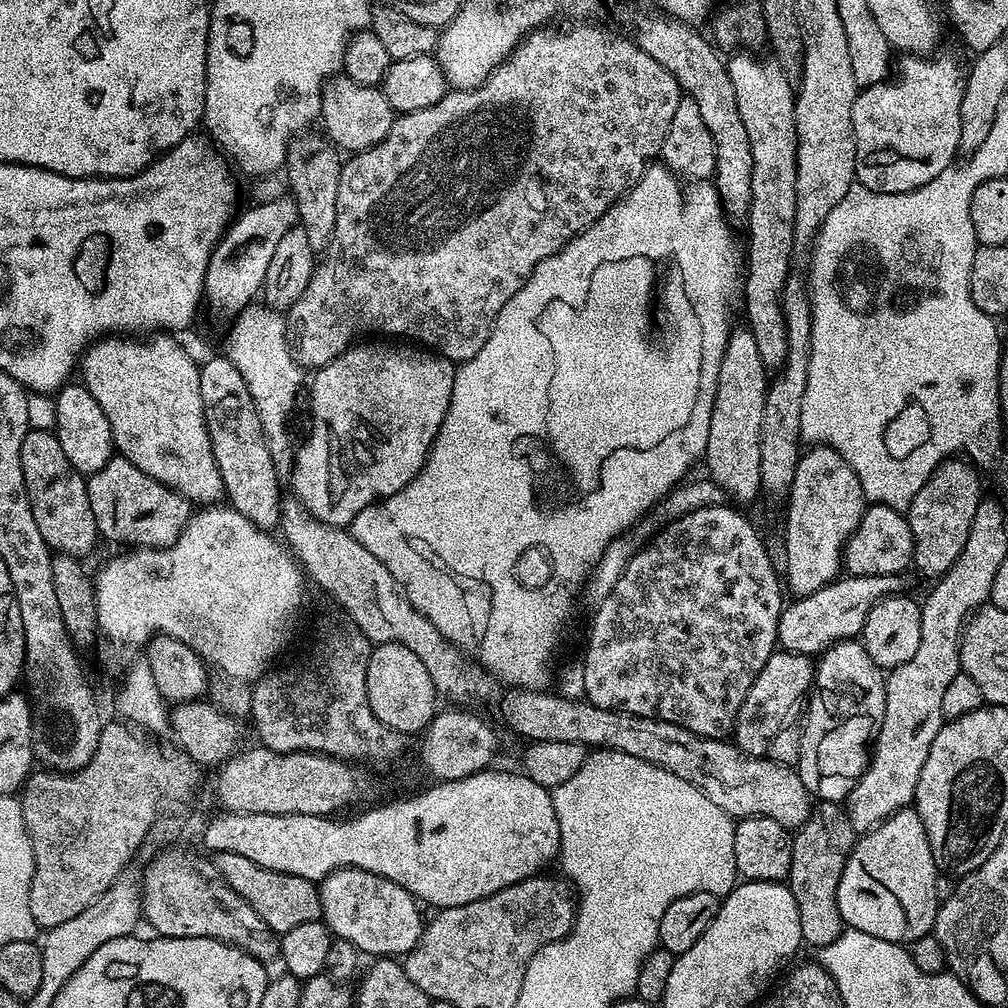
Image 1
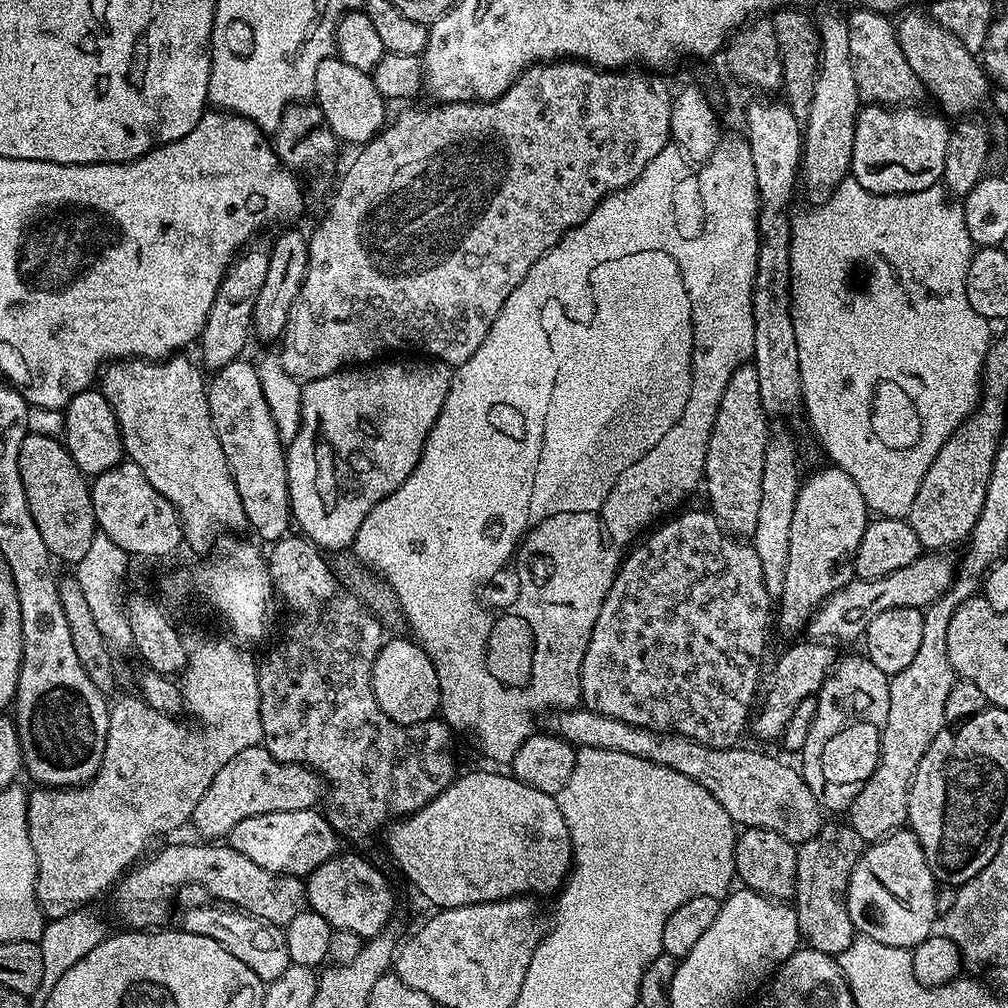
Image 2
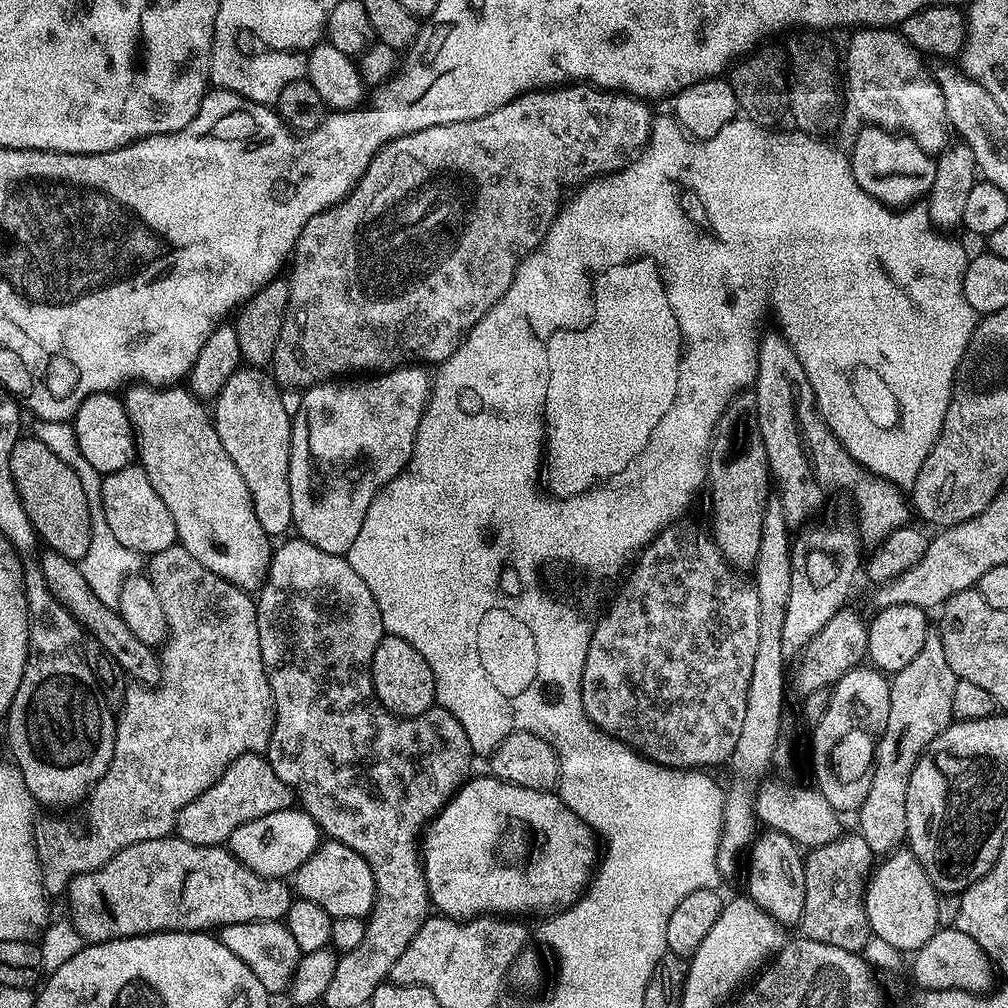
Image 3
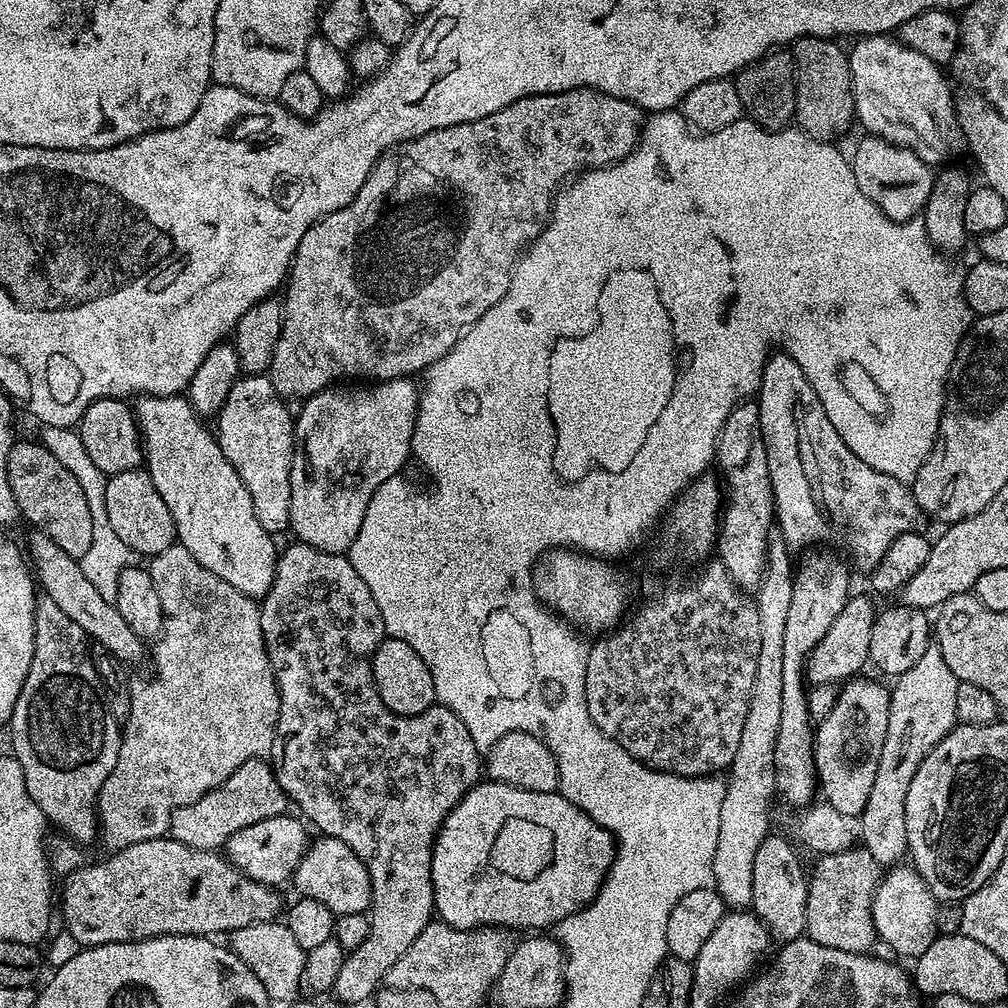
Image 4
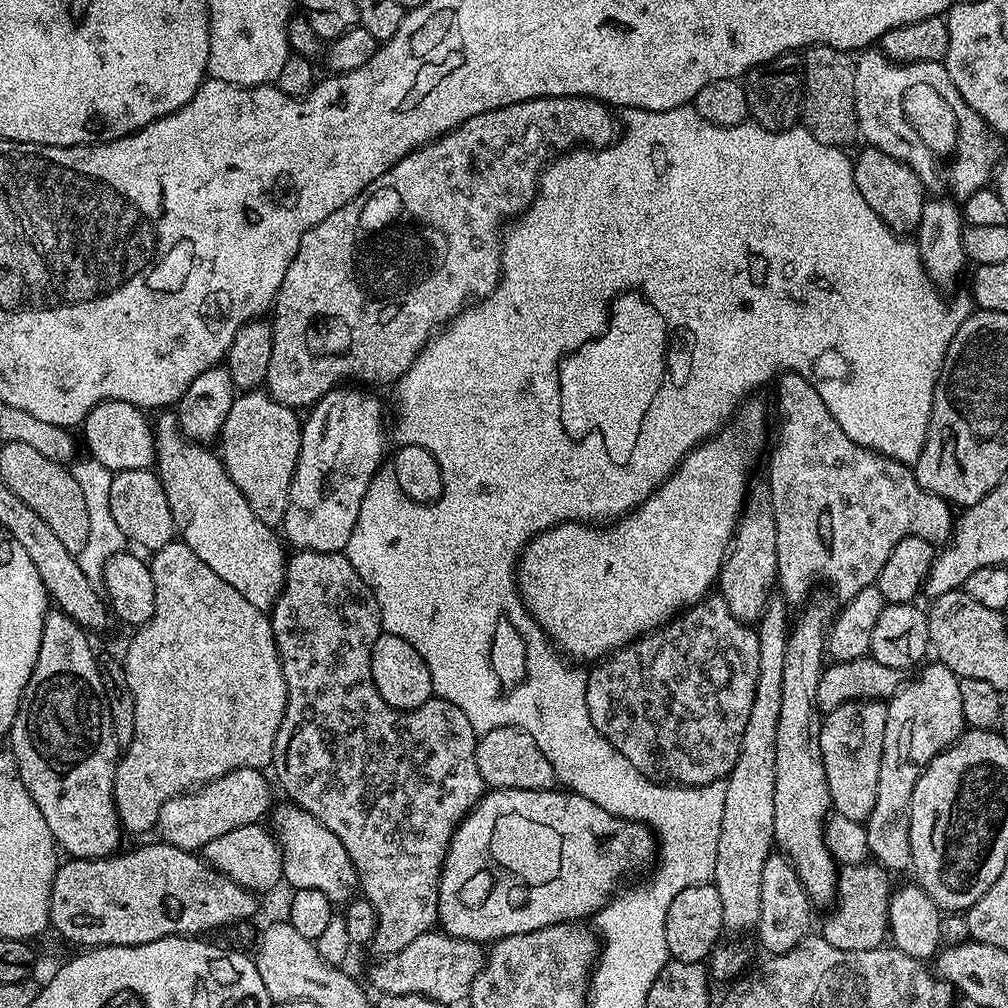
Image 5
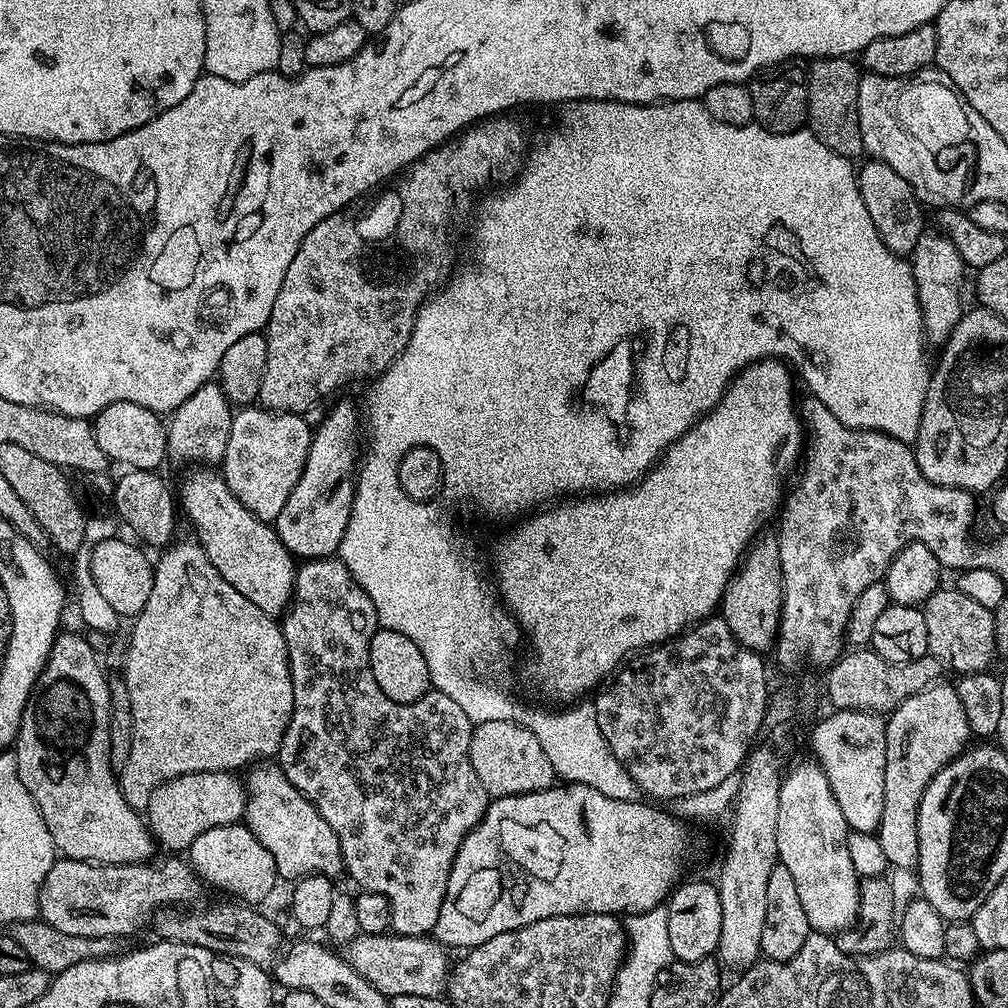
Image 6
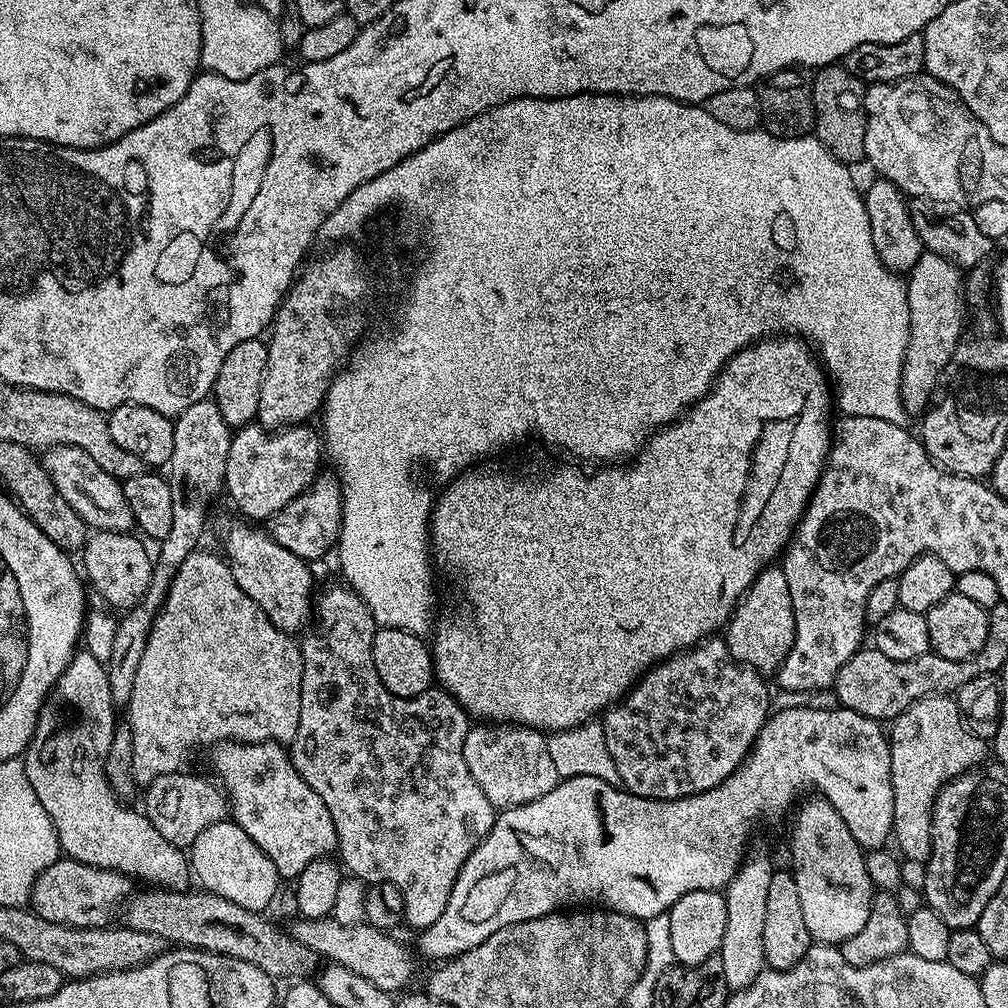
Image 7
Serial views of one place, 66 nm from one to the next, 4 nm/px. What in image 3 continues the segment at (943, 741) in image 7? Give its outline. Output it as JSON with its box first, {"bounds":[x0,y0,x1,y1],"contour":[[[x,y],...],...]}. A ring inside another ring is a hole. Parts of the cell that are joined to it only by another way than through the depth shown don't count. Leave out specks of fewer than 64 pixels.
{"bounds":[858,630,956,854],"contour":[[[936,630],[929,631],[918,655],[891,677],[890,718],[886,718],[886,730],[876,746],[870,794],[866,794],[858,810],[858,835],[866,838],[866,846],[870,846],[874,854],[891,853],[905,843],[906,786],[910,786],[910,774],[921,754],[953,723],[950,705],[956,682],[954,670],[950,670],[950,662],[946,662],[946,650],[942,650],[942,638]]]}

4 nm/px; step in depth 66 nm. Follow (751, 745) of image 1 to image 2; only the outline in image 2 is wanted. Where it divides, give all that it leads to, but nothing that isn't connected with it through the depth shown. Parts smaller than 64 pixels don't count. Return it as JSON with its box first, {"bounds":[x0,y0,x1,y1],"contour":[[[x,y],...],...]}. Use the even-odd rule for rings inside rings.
{"bounds":[754,638,838,740],"contour":[[[811,638],[805,639],[805,644],[792,642],[788,649],[776,660],[776,665],[772,668],[772,681],[768,684],[768,693],[764,696],[764,705],[759,708],[754,716],[754,728],[756,724],[756,736],[760,740],[772,740],[783,737],[786,722],[790,722],[790,714],[802,702],[802,698],[816,696],[820,687],[824,684],[824,679],[832,671],[838,653],[833,645],[828,642],[817,642]]]}

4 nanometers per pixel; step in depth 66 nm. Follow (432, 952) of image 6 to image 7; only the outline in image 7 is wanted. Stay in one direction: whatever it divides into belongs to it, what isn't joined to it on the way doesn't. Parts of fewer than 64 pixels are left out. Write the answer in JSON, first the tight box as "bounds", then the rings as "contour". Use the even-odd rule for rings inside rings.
{"bounds":[290,918,416,994],"contour":[[[300,918],[297,921],[297,924],[290,928],[291,935],[300,940],[302,946],[314,950],[317,957],[324,959],[325,956],[333,965],[366,978],[366,982],[374,982],[374,986],[378,986],[378,990],[383,992],[396,994],[411,985],[408,983],[412,980],[412,971],[415,970],[416,964],[412,961],[411,954],[395,940],[395,935],[371,928],[367,922],[342,926],[331,918],[323,920]]]}

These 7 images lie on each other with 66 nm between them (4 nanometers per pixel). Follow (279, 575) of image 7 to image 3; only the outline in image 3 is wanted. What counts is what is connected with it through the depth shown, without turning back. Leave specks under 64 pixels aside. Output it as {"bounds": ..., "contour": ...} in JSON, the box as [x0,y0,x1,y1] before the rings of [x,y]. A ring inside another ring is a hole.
{"bounds":[122,382,273,593],"contour":[[[136,382],[125,387],[122,392],[124,409],[132,423],[132,433],[136,436],[136,454],[141,468],[146,470],[146,478],[150,478],[154,490],[166,502],[166,510],[174,518],[176,538],[206,570],[229,580],[236,588],[255,593],[264,584],[270,570],[273,541],[262,530],[258,522],[258,514],[254,514],[254,506],[250,498],[250,490],[246,490],[246,482],[242,482],[242,474],[238,474],[238,466],[234,466],[230,454],[222,447],[222,438],[218,438],[213,417],[204,409],[205,401],[195,392],[184,386],[153,386],[150,383]]]}

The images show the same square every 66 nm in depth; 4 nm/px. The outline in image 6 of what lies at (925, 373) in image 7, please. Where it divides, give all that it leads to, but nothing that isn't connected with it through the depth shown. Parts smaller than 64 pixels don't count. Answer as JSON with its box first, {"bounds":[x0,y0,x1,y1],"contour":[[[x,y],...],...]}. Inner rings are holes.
{"bounds":[910,230,966,346],"contour":[[[925,230],[918,238],[914,250],[910,253],[910,263],[914,282],[918,286],[918,302],[924,319],[924,335],[936,346],[944,341],[960,321],[966,311],[964,305],[964,272],[966,265],[962,254],[958,254],[958,246],[943,231]]]}

